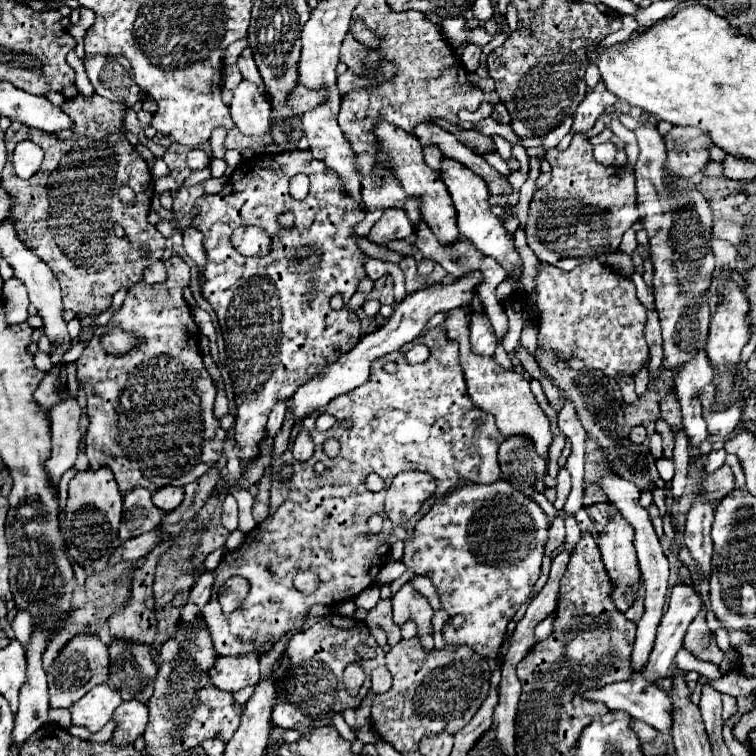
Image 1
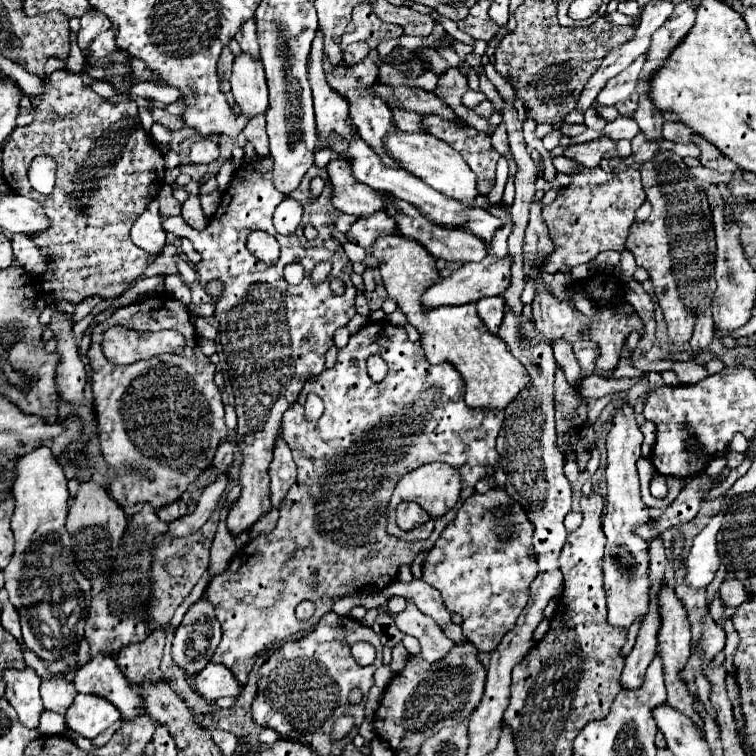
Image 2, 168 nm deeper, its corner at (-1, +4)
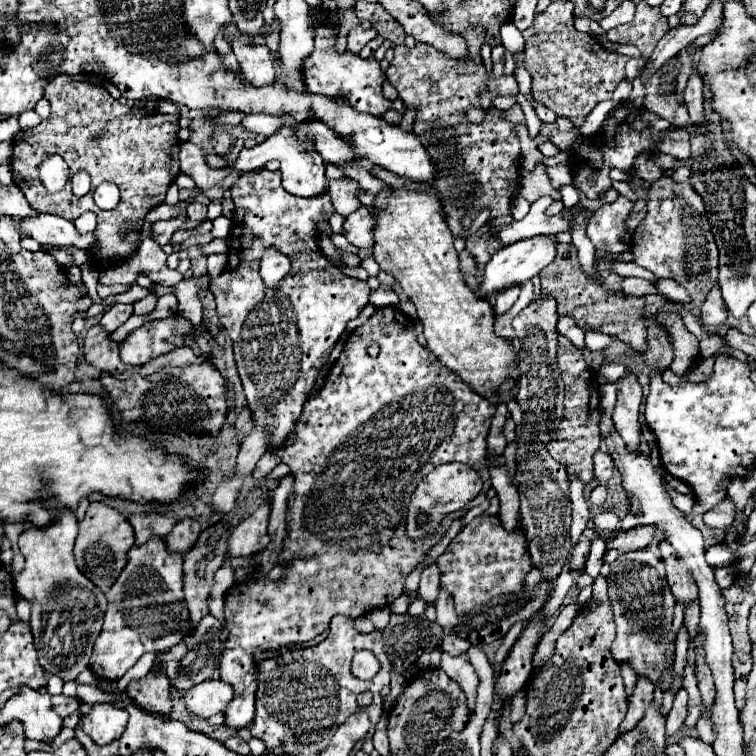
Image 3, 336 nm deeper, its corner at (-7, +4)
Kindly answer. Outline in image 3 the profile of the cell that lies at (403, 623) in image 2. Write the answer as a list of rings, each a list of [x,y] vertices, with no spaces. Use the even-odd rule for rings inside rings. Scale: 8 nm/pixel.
[[[441,652],[441,670],[459,684],[459,688],[465,692],[467,696],[467,706],[469,712],[473,714],[475,708],[475,698],[477,698],[477,686],[479,686],[479,676],[475,672],[475,668],[471,666],[471,662],[467,660],[467,656],[447,656],[445,652]]]

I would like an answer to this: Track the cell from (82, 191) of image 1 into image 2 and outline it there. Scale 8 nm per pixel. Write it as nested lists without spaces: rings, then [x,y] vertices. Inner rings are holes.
[[[55,70],[53,74],[49,74],[45,78],[45,92],[29,97],[36,108],[34,122],[27,126],[17,126],[11,132],[9,142],[3,148],[3,178],[13,192],[37,200],[47,212],[49,228],[29,236],[49,258],[47,262],[53,270],[41,276],[41,286],[57,300],[67,300],[71,304],[83,302],[89,296],[101,296],[105,300],[115,298],[117,294],[127,290],[153,262],[153,254],[131,242],[129,230],[137,216],[145,212],[165,180],[163,154],[157,150],[157,146],[153,146],[153,140],[147,140],[137,114],[137,104],[133,100],[127,98],[121,102],[109,102],[95,94],[85,82],[81,82],[79,76],[71,76],[65,70]],[[43,153],[50,155],[57,165],[55,188],[49,196],[41,196],[39,192],[35,192],[35,188],[27,180],[27,168],[37,154]]]

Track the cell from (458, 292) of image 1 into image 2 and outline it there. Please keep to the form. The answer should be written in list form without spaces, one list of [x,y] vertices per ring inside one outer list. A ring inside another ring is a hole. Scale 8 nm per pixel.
[[[489,254],[487,258],[483,258],[481,262],[469,262],[469,264],[463,264],[461,268],[457,268],[451,276],[447,278],[441,278],[439,282],[431,284],[423,296],[421,296],[421,306],[423,306],[423,312],[429,312],[433,308],[439,308],[439,306],[457,306],[457,304],[471,304],[471,302],[477,302],[481,298],[487,298],[487,296],[499,296],[501,292],[505,292],[505,288],[509,286],[511,282],[511,256],[507,258],[497,258],[495,254]]]

